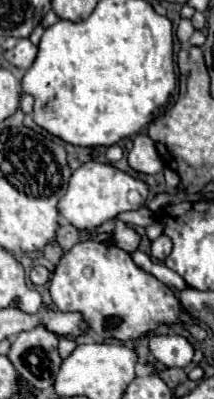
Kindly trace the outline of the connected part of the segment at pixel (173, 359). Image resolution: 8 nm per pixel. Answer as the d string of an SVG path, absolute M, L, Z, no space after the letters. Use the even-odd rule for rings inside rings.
M155 335L149 341L149 349L167 367L187 367L193 359L193 347L181 335Z

